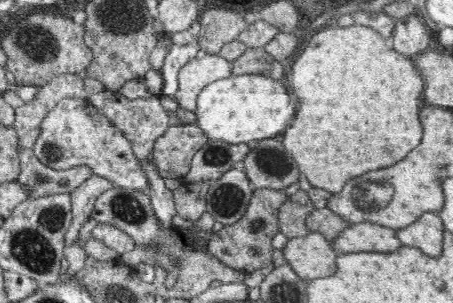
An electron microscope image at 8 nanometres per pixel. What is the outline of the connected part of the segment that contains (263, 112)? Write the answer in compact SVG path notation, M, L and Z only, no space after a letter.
M233 75L211 81L197 95L195 118L209 139L228 144L247 144L251 140L275 137L286 129L294 111L294 102L288 91L282 80L273 80L265 75Z

